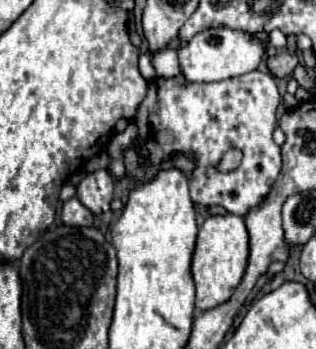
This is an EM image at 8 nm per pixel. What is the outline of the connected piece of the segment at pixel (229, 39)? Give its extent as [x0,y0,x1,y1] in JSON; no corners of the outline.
[178,28,270,82]

